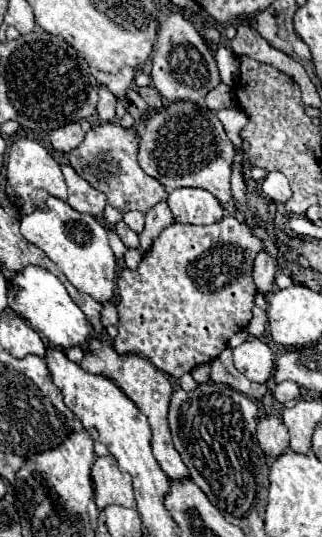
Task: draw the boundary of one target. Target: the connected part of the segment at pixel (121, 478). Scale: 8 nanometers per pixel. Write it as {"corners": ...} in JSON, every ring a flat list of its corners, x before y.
{"corners":[[107,454,99,456,91,466,95,502,100,511,99,520,103,520,103,508,109,504,119,504,125,508,135,508,131,476,117,468,117,460]]}

